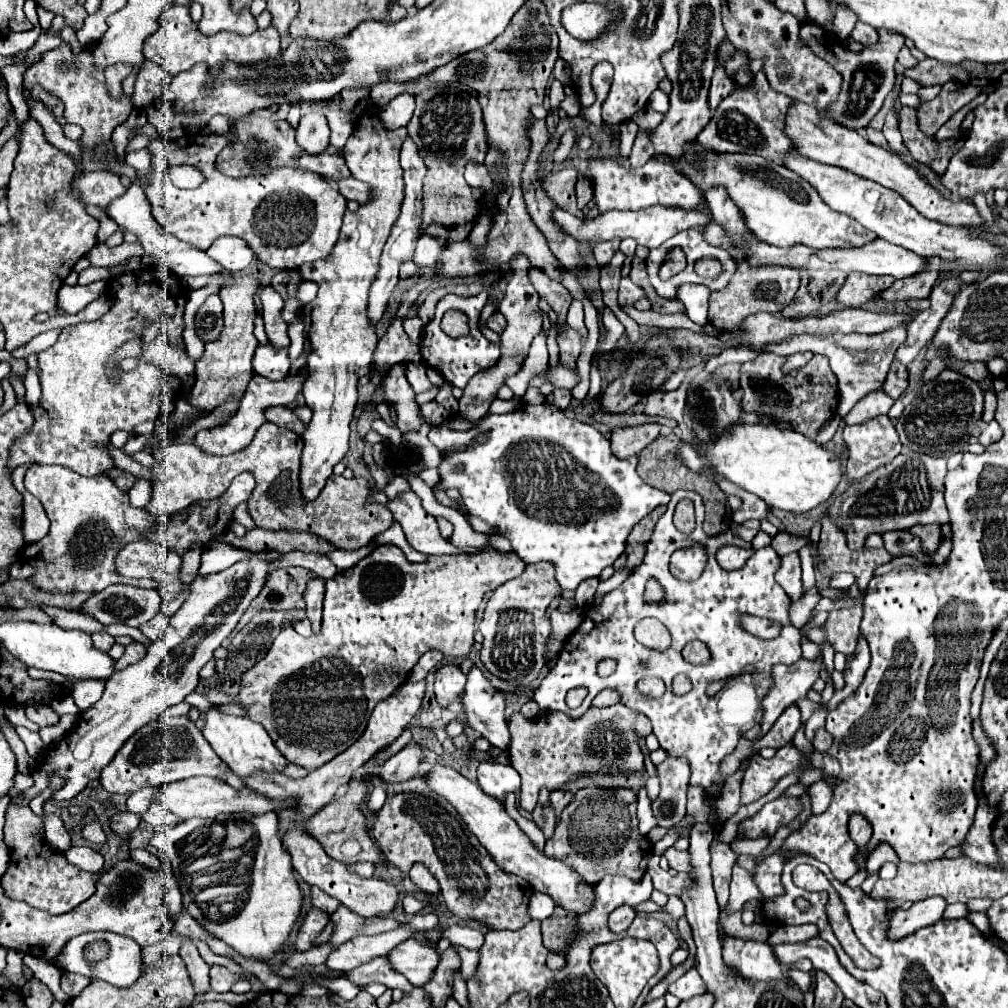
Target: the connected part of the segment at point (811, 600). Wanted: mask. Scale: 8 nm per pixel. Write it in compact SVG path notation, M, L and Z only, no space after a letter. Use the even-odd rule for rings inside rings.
M812 587L806 593L802 593L802 597L798 601L794 601L790 605L790 621L796 629L802 629L808 623L812 609L816 607L818 601L820 601L820 593L816 591L816 587Z

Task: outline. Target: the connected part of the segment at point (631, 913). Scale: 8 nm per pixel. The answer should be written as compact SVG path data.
M622 905L622 907L618 907L618 909L614 909L610 913L608 927L614 933L622 933L622 931L626 931L630 927L630 923L634 921L634 917L636 917L636 911L632 907L628 907L628 905Z

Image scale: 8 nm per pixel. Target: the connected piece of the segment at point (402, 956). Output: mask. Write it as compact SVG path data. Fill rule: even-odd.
M408 939L402 941L400 945L396 945L388 955L386 955L388 963L402 973L410 983L414 985L422 985L430 979L432 971L436 969L440 955L436 949L422 945L416 939Z

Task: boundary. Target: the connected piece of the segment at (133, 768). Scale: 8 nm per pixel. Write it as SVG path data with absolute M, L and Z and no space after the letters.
M186 715L174 717L172 725L162 725L160 721L152 721L140 731L136 731L124 747L116 753L114 761L104 767L100 773L100 783L106 791L112 789L142 789L142 787L164 787L172 781L196 777L196 775L210 775L210 777L224 777L232 773L226 763L216 755L216 751L206 743L202 731L192 723Z

